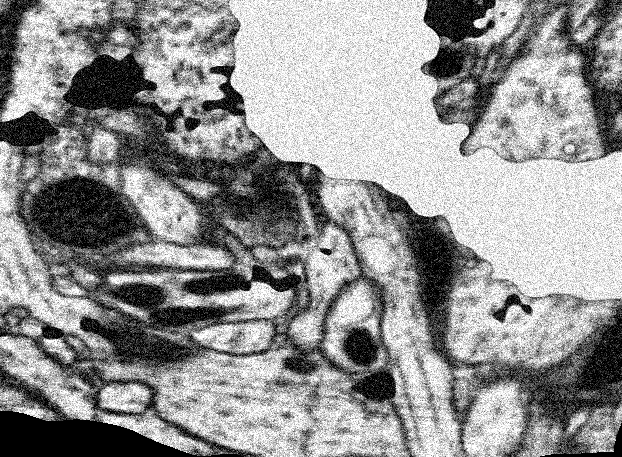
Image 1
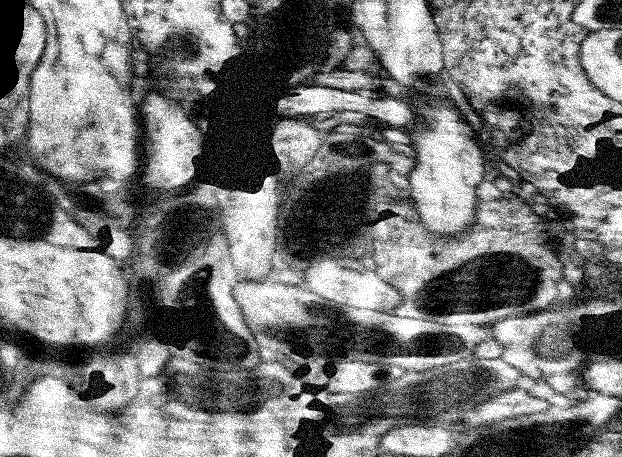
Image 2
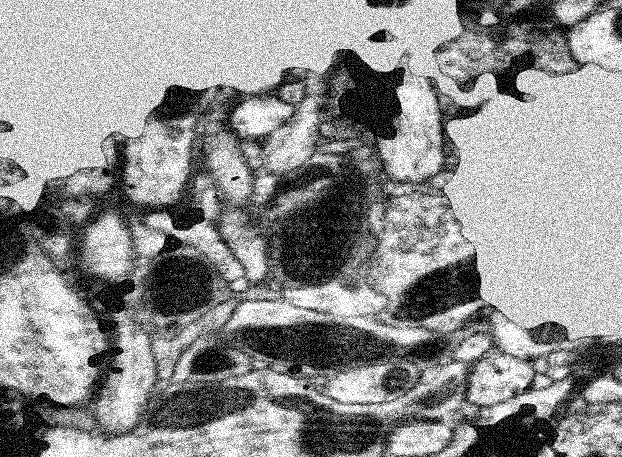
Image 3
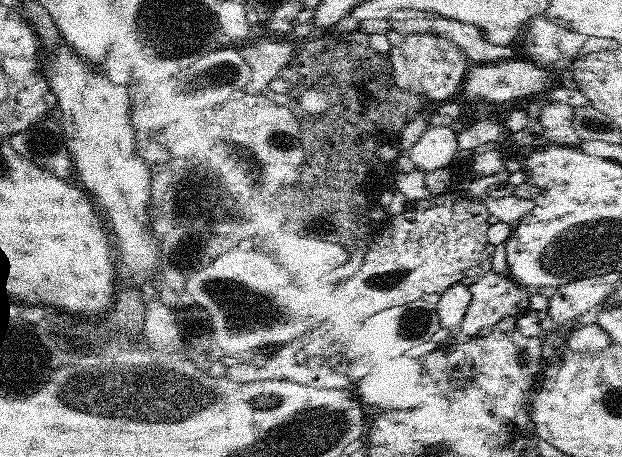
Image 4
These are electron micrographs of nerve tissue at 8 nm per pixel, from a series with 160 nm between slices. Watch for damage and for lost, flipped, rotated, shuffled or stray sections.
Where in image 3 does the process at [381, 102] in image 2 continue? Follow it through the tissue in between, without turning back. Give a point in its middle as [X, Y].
[259, 117]

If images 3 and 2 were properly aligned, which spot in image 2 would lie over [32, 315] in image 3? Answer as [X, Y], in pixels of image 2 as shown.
[51, 256]

